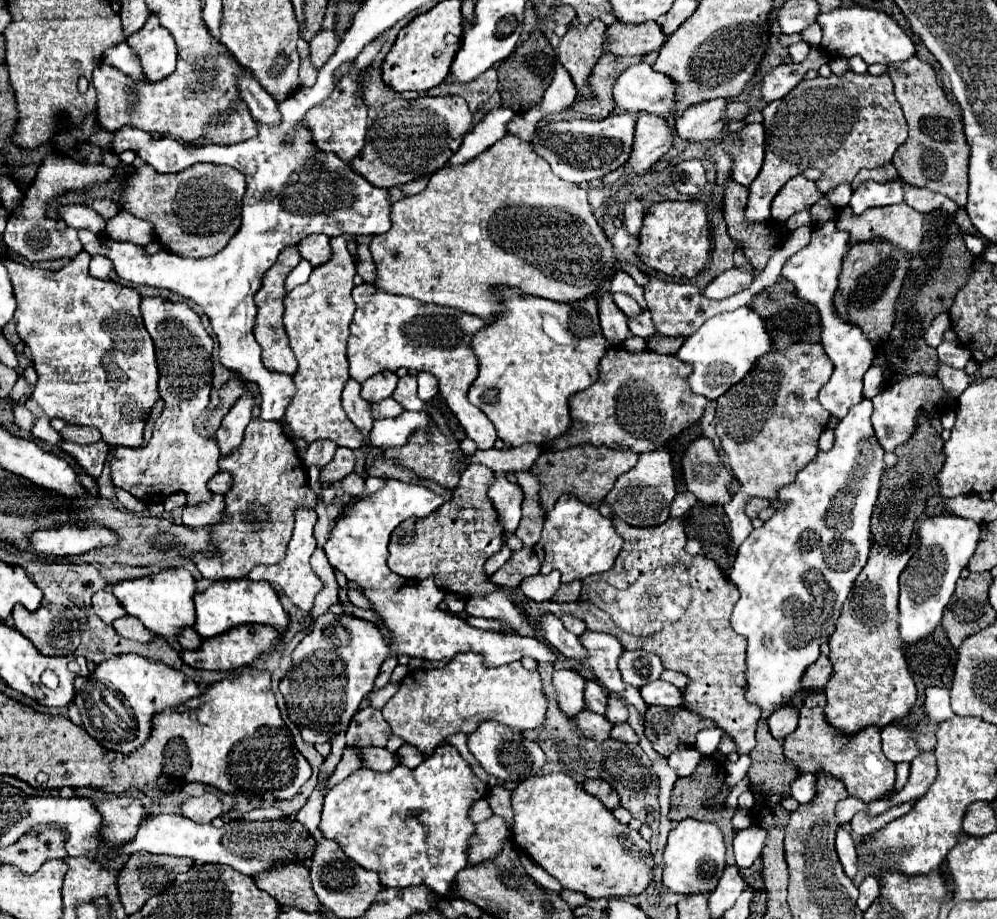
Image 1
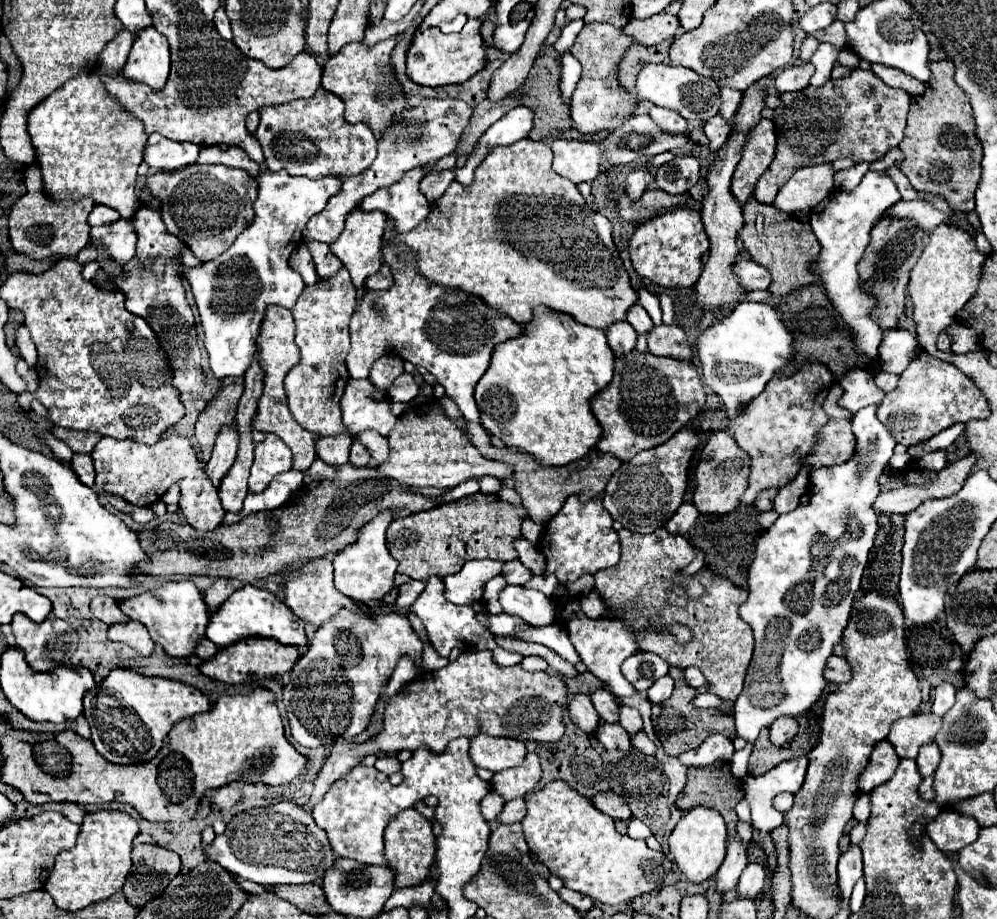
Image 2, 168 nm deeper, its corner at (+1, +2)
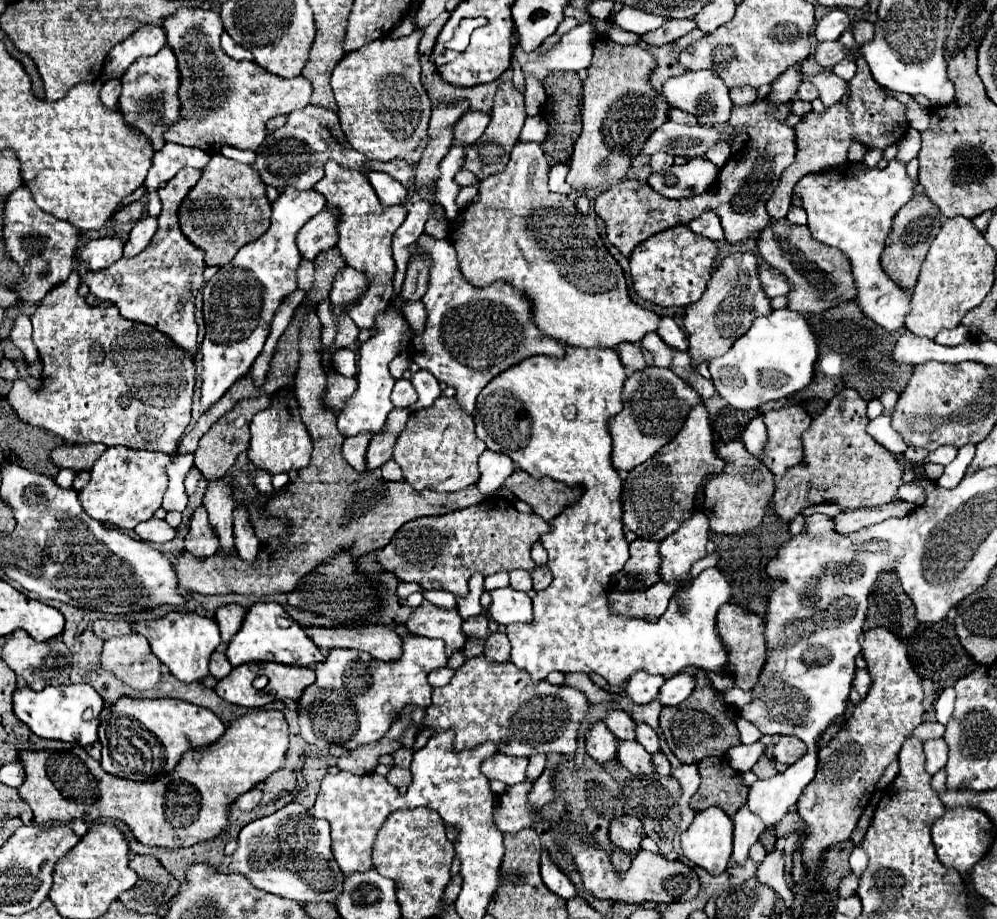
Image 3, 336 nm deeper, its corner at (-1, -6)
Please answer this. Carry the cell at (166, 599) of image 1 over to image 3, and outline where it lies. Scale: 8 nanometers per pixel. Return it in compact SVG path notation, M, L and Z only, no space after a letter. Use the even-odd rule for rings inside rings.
M168 612L164 618L140 620L132 624L132 630L148 638L152 652L168 666L168 670L180 682L200 682L208 676L210 654L220 644L220 632L216 620L208 616L198 616L194 612Z

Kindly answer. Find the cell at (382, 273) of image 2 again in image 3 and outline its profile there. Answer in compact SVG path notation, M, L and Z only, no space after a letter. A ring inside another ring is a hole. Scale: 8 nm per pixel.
M402 300L402 312L404 312L404 318L408 320L408 324L412 326L412 330L418 334L422 328L424 328L424 322L426 322L426 310L424 310L424 304L422 302L404 302Z

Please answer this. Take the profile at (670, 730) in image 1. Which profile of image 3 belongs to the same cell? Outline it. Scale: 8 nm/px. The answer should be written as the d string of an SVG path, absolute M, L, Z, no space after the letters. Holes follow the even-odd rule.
M696 672L694 678L696 678L696 688L686 698L686 702L674 708L666 706L660 712L660 730L670 750L682 764L696 764L708 756L724 756L732 746L740 744L740 734L734 724L738 710L734 706L728 706L722 694L712 686L708 686L704 672Z

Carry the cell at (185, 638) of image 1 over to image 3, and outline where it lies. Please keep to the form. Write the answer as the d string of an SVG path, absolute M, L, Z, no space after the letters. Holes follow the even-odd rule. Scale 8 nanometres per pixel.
M214 652L212 658L210 658L210 674L212 674L216 680L220 680L220 678L228 676L230 670L232 670L232 666L230 666L228 658L226 658L222 652Z

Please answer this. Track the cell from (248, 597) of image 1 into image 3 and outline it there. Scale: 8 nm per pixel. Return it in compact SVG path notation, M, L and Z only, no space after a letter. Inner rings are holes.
M256 602L244 616L238 634L228 642L226 658L232 666L240 666L244 662L280 662L294 666L312 666L324 660L324 654L318 646L306 636L304 628L294 622L282 604L278 602Z

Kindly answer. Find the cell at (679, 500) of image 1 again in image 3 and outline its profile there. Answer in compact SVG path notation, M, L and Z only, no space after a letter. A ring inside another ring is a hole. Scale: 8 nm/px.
M694 512L692 518L684 520L682 526L666 536L660 542L660 556L662 566L660 574L664 582L682 580L688 582L690 566L706 556L706 542L708 542L708 518L702 512Z

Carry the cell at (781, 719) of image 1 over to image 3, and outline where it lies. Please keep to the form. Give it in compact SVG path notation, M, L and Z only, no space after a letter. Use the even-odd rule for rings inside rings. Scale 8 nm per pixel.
M780 736L774 746L774 760L782 764L794 764L798 758L806 754L806 744L796 736Z

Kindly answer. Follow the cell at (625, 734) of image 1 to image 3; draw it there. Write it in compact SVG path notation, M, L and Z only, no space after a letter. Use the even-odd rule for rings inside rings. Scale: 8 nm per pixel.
M662 752L652 754L652 764L654 764L654 772L656 772L656 774L664 774L664 776L668 776L668 774L670 774L668 758L666 758Z

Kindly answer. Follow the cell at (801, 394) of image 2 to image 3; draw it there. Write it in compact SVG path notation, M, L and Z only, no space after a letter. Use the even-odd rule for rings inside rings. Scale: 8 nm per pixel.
M800 404L770 410L764 416L768 440L762 450L762 464L780 478L788 468L800 464L804 458L802 434L810 428L812 418Z

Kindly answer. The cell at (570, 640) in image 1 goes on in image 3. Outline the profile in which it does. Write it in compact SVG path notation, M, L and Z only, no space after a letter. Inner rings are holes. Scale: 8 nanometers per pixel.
M510 586L492 590L490 618L498 624L514 624L514 622L532 622L532 600L526 592L512 590Z

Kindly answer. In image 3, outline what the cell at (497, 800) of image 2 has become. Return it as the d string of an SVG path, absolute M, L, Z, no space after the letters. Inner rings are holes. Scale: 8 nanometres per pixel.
M522 782L510 786L494 804L494 822L502 832L518 832L536 822L536 812L526 804L526 794L530 792L532 782Z

